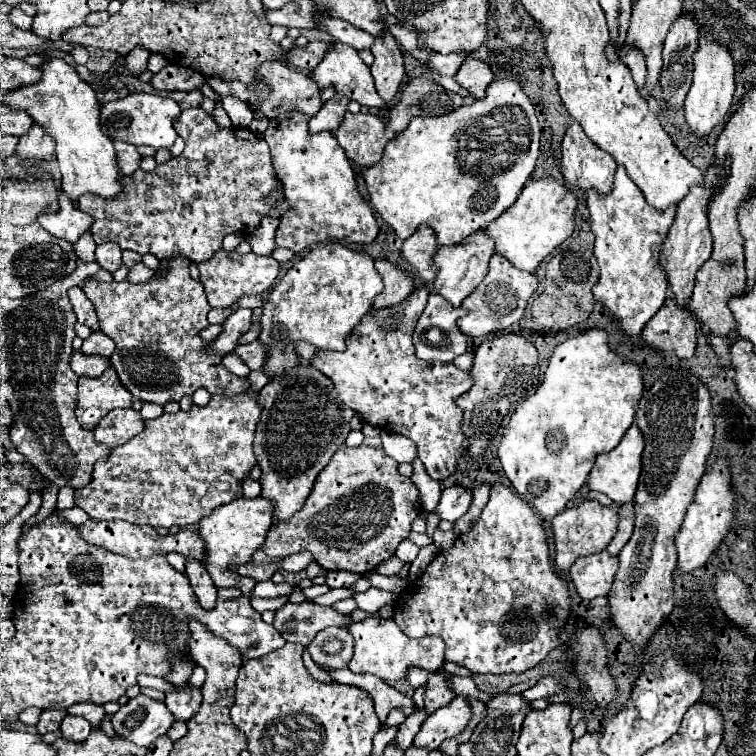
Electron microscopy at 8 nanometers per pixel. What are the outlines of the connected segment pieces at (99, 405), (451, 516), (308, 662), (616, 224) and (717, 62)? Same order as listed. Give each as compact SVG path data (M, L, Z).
M114 368L106 370L102 378L80 378L76 418L82 428L94 430L96 424L114 408L130 408L132 394L118 382Z
M452 486L452 488L442 490L442 498L434 512L440 516L440 520L456 522L468 510L470 500L472 500L470 490L464 490L462 486Z
M307 648L304 650L302 658L305 667L315 679L323 682L334 682L330 675L312 660Z
M618 166L614 190L606 196L590 190L586 196L586 208L590 214L588 222L592 234L596 236L594 256L600 264L600 278L594 284L592 294L620 324L620 330L626 338L638 336L644 324L660 310L666 300L668 282L658 264L658 254L674 220L676 206L666 208L664 212L652 210L638 186L634 186L634 182L630 182L626 176L626 170Z
M700 36L700 46L694 54L694 80L684 102L684 118L690 132L694 132L698 138L710 134L720 120L726 120L732 108L732 96L734 96L734 62L730 58L730 52L724 46L716 44L714 40Z

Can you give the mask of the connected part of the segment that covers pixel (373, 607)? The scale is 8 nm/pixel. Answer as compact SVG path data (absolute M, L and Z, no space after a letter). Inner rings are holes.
M368 588L366 592L356 594L354 600L356 600L356 606L360 610L364 610L364 612L378 612L382 606L394 604L392 594L390 592L382 592L378 588Z

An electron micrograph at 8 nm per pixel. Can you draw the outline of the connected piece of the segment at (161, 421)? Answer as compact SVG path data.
M248 388L234 396L216 394L206 406L192 404L188 412L164 412L156 420L146 420L146 426L140 434L136 434L124 446L114 448L108 458L96 462L90 486L76 490L76 506L80 506L92 520L120 518L132 524L148 524L152 528L172 528L196 524L216 506L242 498L242 482L256 466L252 440L262 414L258 396L260 392L254 388Z

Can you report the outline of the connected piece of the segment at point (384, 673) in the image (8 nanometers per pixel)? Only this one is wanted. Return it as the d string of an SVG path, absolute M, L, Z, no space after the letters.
M364 618L348 626L354 638L354 656L348 668L356 674L374 674L382 680L400 680L406 676L408 666L420 666L424 670L436 670L444 662L444 642L438 636L410 638L392 620Z

